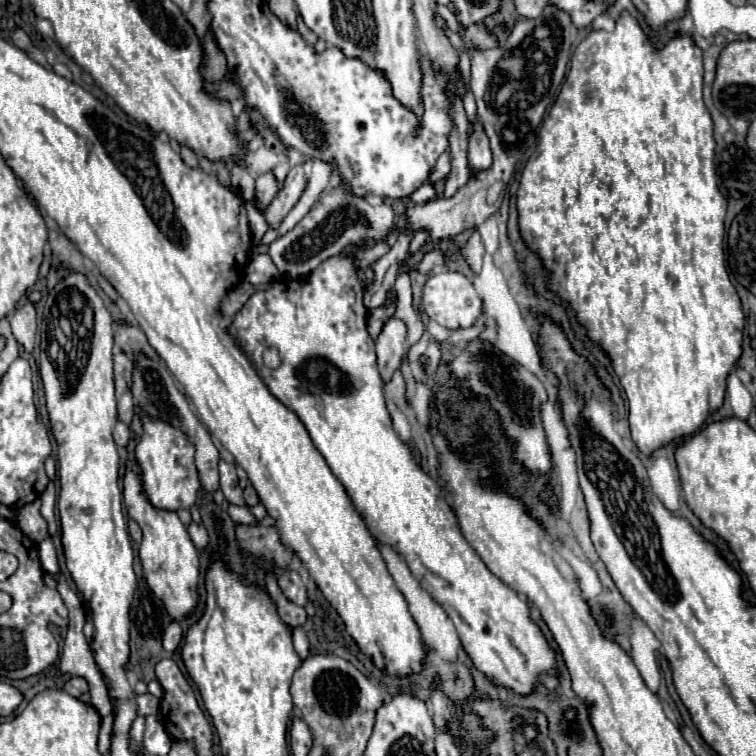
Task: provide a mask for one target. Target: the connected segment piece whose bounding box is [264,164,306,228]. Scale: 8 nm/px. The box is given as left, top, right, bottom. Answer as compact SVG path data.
M296 164L288 176L286 176L286 182L284 182L284 188L276 194L276 198L272 200L272 204L266 208L264 216L270 224L270 228L278 228L282 218L292 210L292 206L298 202L302 190L304 190L306 182L304 182L304 168L302 164Z

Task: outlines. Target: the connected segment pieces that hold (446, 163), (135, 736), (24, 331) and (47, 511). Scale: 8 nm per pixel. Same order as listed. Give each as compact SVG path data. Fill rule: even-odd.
M444 152L444 154L438 158L438 162L436 162L434 170L430 172L428 182L430 182L430 184L436 184L438 180L446 178L448 174L450 174L450 154L448 154L448 152Z
M136 718L132 722L128 738L130 738L130 750L136 752L136 754L142 754L144 752L144 746L142 746L142 740L144 740L144 718Z
M32 302L20 306L14 316L10 318L12 324L12 334L26 348L26 352L32 352L34 348L34 338L36 338L36 308Z
M49 481L46 489L40 495L41 500L41 514L48 525L48 535L53 537L58 531L58 525L55 517L55 503L56 503L55 485Z

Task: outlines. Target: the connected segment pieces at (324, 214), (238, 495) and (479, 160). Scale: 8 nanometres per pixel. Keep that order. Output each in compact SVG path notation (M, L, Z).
M346 188L342 192L330 192L322 198L322 204L310 210L290 232L280 236L270 244L270 258L278 272L288 280L304 280L312 270L316 270L324 260L336 256L344 246L354 242L384 240L388 230L394 226L394 210L388 204L372 206L364 198L350 194Z
M220 460L220 488L226 496L226 500L230 504L238 504L242 506L244 504L244 498L242 498L242 490L238 486L238 476L236 476L236 464L228 464L224 460Z
M476 120L472 126L470 134L470 144L468 144L468 162L472 170L484 170L492 164L492 152L488 144L488 136L482 128L482 124Z

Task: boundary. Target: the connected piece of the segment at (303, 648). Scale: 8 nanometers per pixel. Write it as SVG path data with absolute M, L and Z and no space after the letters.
M302 626L294 628L294 650L302 660L306 660L310 656L310 642L308 642L306 630Z

